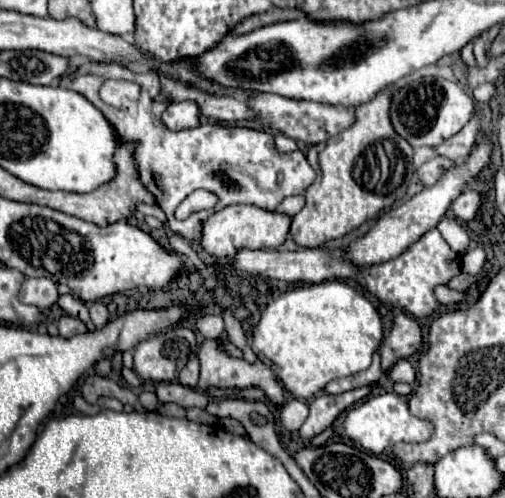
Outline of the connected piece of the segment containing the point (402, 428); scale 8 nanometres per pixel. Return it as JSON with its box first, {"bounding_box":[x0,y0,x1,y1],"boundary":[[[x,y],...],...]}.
{"bounding_box":[343,392,433,454],"boundary":[[[393,392],[371,396],[369,400],[351,408],[345,416],[343,428],[353,442],[359,442],[365,450],[373,454],[381,454],[385,448],[391,448],[397,442],[425,442],[429,440],[429,434],[433,434],[433,424],[425,422],[425,418],[413,416],[407,410],[407,402]]]}

